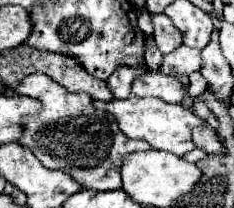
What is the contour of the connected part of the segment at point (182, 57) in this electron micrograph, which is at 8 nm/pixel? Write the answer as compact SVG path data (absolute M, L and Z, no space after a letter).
M180 45L178 49L174 49L172 53L164 55L164 61L160 65L160 73L166 75L190 75L192 71L198 71L202 67L202 59L200 59L200 51L194 51L192 47Z

